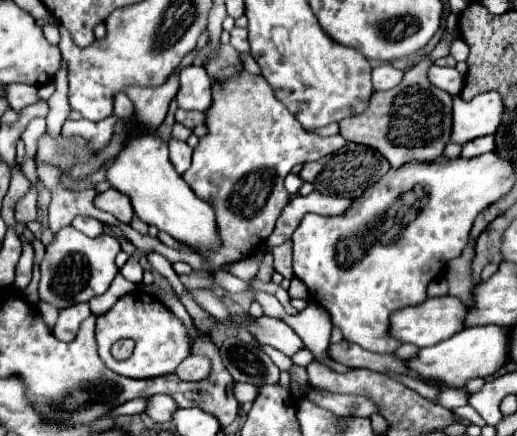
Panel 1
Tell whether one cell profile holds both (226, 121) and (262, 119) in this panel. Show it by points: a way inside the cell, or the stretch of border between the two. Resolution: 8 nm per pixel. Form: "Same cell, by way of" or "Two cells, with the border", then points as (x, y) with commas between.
Same cell, by way of (243, 115)

